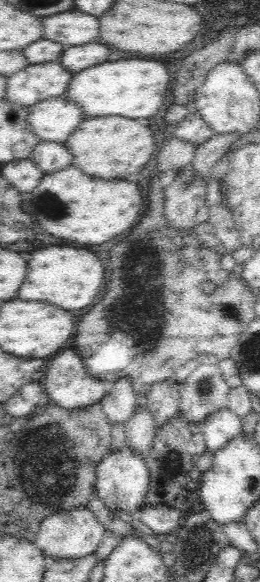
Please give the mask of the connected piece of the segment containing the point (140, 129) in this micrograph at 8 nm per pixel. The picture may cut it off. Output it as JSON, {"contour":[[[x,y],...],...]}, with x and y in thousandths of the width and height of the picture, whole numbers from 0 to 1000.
{"contour":[[[331,203],[262,235],[242,249],[285,268],[285,287],[323,292],[346,302],[423,309],[423,306],[492,306],[523,299],[562,278],[577,278],[608,253],[608,230],[585,234],[585,223],[531,213],[500,203]]]}

